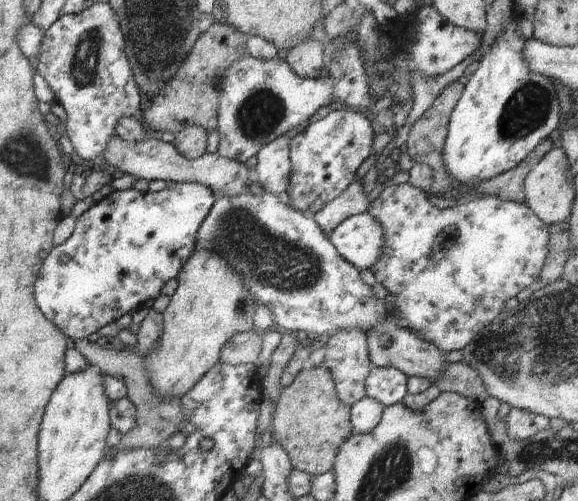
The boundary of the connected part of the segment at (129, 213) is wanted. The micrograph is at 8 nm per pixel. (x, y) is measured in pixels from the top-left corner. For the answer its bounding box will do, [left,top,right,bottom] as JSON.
[34,183,218,340]

